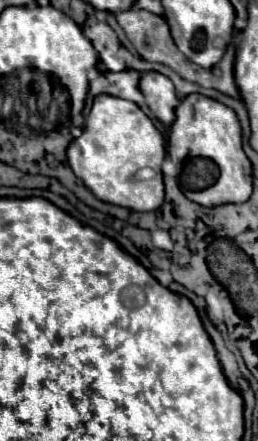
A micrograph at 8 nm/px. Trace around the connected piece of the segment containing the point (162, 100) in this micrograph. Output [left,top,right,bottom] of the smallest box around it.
[140,71,178,129]

